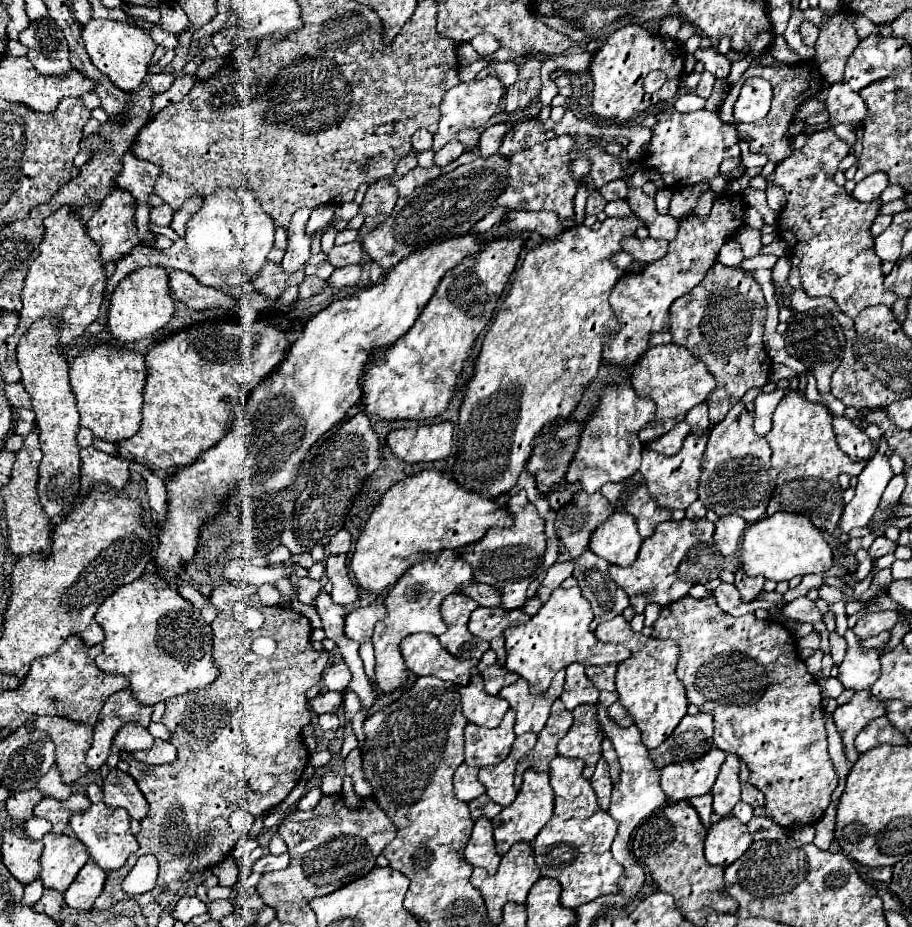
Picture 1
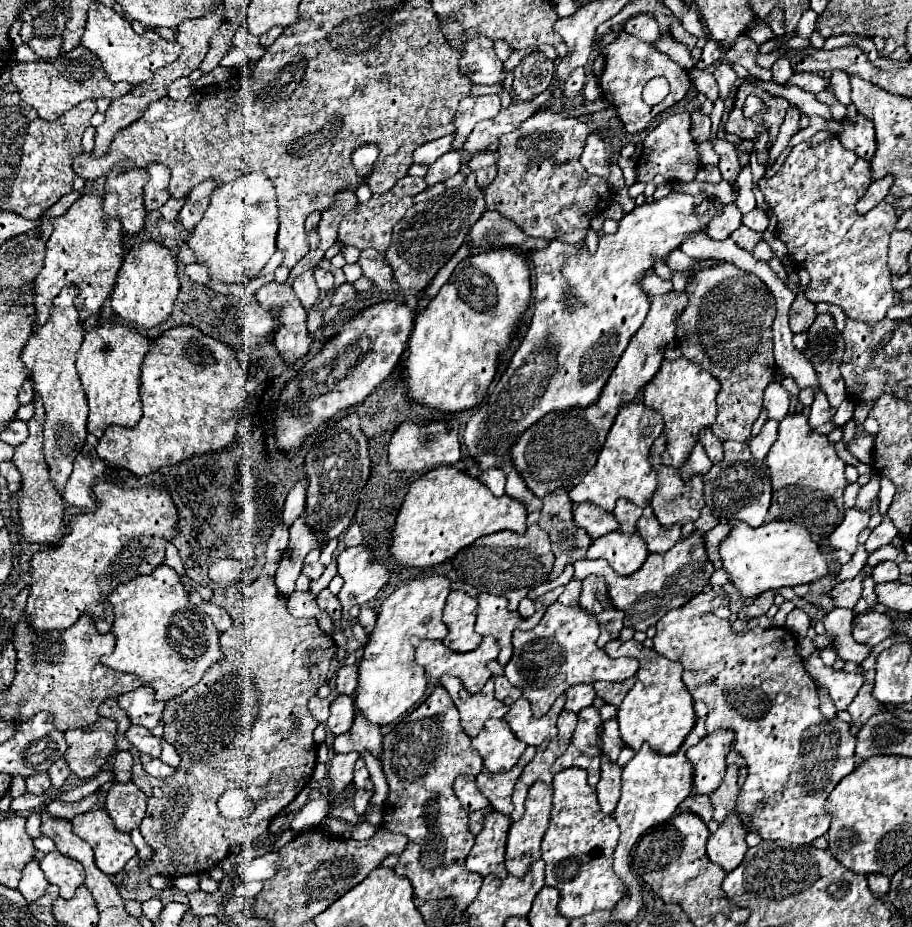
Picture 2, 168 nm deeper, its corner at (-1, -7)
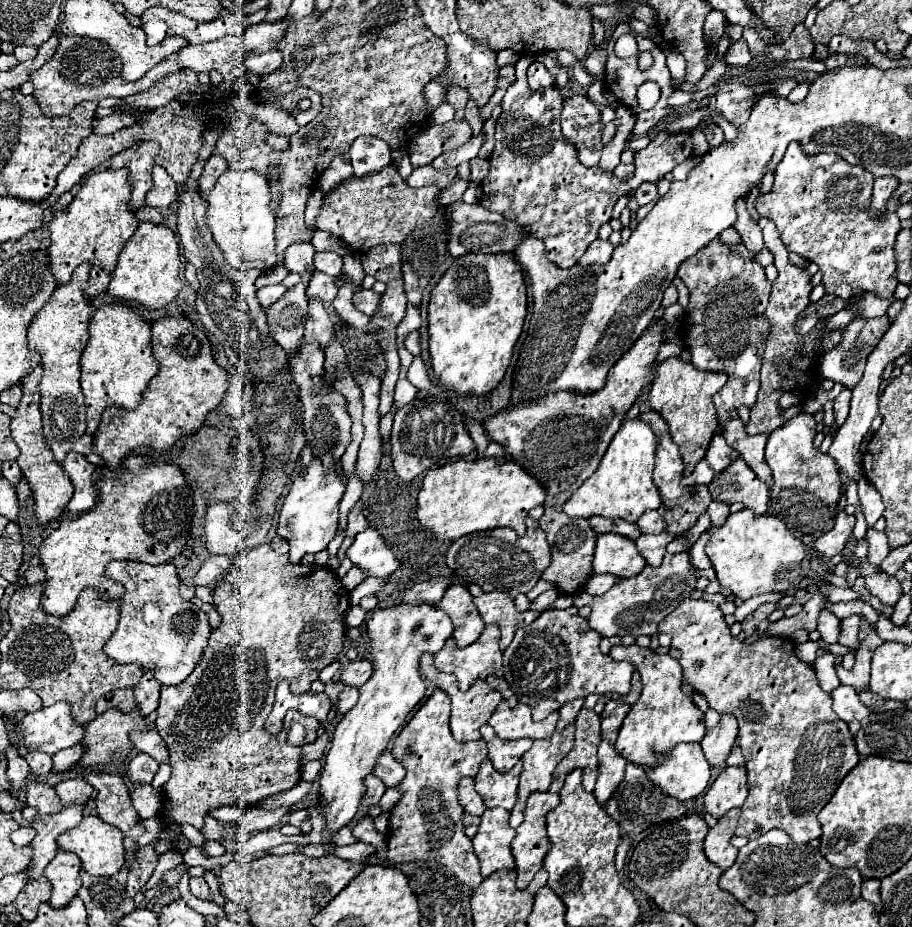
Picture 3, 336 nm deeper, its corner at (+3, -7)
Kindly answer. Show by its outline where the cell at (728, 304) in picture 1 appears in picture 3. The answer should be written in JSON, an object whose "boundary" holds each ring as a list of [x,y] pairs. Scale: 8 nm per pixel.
{"boundary":[[[714,240],[706,252],[692,256],[678,270],[678,278],[690,290],[690,310],[684,316],[686,348],[692,352],[692,364],[698,370],[726,372],[726,386],[714,394],[718,422],[726,424],[728,412],[748,406],[752,408],[760,390],[760,366],[766,346],[766,304],[770,298],[770,282],[764,268],[756,260],[746,260],[730,252],[726,244]]]}

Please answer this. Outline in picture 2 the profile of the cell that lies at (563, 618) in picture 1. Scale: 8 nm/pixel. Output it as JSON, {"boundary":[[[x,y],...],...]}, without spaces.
{"boundary":[[[554,602],[544,612],[540,624],[534,630],[512,634],[514,654],[504,668],[504,676],[510,684],[522,688],[524,696],[532,706],[534,718],[544,716],[554,700],[572,684],[592,684],[596,680],[622,682],[632,678],[638,670],[636,658],[610,658],[602,648],[596,646],[600,628],[598,620],[582,606],[564,606]]]}

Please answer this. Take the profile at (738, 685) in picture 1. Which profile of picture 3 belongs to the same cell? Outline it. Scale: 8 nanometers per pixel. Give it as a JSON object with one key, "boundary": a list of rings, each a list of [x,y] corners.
{"boundary":[[[702,598],[682,600],[682,604],[660,622],[658,632],[668,634],[672,648],[682,652],[680,666],[684,670],[684,682],[704,694],[710,708],[730,712],[740,724],[740,748],[748,768],[748,798],[742,806],[736,834],[752,840],[772,828],[780,828],[794,842],[820,838],[822,830],[816,816],[834,796],[842,778],[858,764],[860,754],[856,752],[848,724],[838,720],[832,710],[832,696],[820,688],[816,670],[794,654],[794,642],[790,638],[766,636],[754,644],[744,644],[732,636],[718,604]]]}

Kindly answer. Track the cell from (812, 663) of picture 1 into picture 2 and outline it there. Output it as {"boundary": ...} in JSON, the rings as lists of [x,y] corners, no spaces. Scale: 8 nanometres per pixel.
{"boundary":[[[794,608],[794,610],[788,614],[788,618],[786,618],[786,628],[788,628],[788,632],[792,632],[798,640],[806,638],[806,632],[808,632],[808,628],[810,628],[810,620],[808,620],[806,612],[802,612],[800,608]]]}

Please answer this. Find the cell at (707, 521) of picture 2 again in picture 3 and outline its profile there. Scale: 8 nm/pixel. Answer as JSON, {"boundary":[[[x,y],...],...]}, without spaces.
{"boundary":[[[712,502],[708,506],[708,514],[712,518],[712,524],[722,526],[722,522],[726,522],[728,514],[730,514],[730,504],[722,504],[722,502]]]}

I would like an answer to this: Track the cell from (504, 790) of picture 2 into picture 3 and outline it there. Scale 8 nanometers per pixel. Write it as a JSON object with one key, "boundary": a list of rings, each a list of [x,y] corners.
{"boundary":[[[484,760],[480,764],[480,772],[476,776],[476,792],[482,796],[486,808],[494,808],[494,806],[502,806],[504,810],[514,808],[520,772],[522,772],[522,764],[518,762],[512,770],[504,774],[494,772],[490,776],[490,760]]]}

